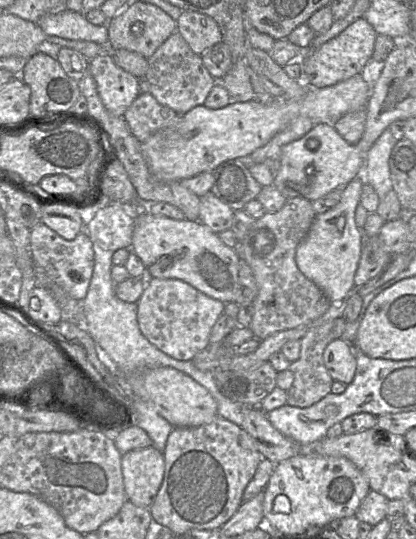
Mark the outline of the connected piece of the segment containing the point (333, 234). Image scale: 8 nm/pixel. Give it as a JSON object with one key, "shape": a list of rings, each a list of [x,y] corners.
{"shape":[[[363,175],[353,179],[344,187],[339,203],[324,213],[317,214],[313,223],[296,250],[296,263],[305,277],[315,283],[328,297],[331,303],[340,303],[354,288],[354,277],[362,253],[361,229],[355,221],[355,211],[360,203],[363,187]]]}

